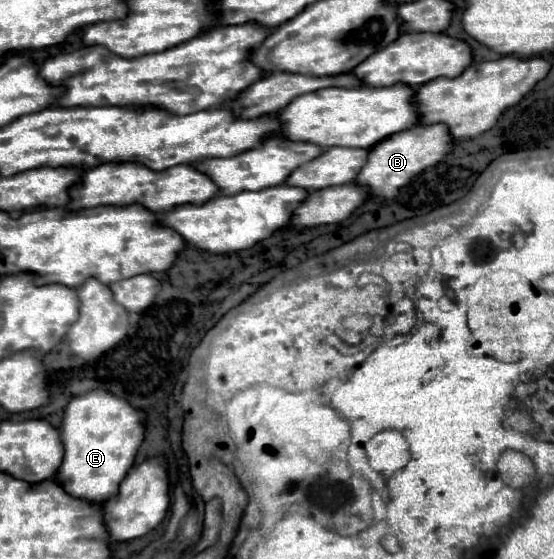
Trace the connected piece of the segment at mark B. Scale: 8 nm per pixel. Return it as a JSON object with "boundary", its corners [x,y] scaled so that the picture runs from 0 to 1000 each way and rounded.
{"boundary":[[[755,222],[740,233],[715,236],[693,254],[682,254],[664,279],[661,297],[650,304],[643,326],[668,336],[668,347],[690,354],[711,354],[726,333],[776,297],[787,297],[819,265],[819,247],[801,222]]]}

